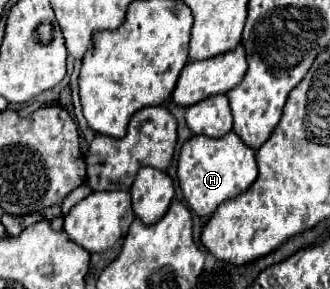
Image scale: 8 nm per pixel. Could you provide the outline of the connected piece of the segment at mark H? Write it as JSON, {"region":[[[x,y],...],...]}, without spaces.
{"region":[[[233,130],[221,138],[207,138],[203,134],[191,136],[179,152],[177,178],[183,196],[193,208],[193,212],[201,218],[209,218],[209,214],[213,214],[221,202],[239,196],[255,182],[257,178],[255,150],[247,146]]]}

